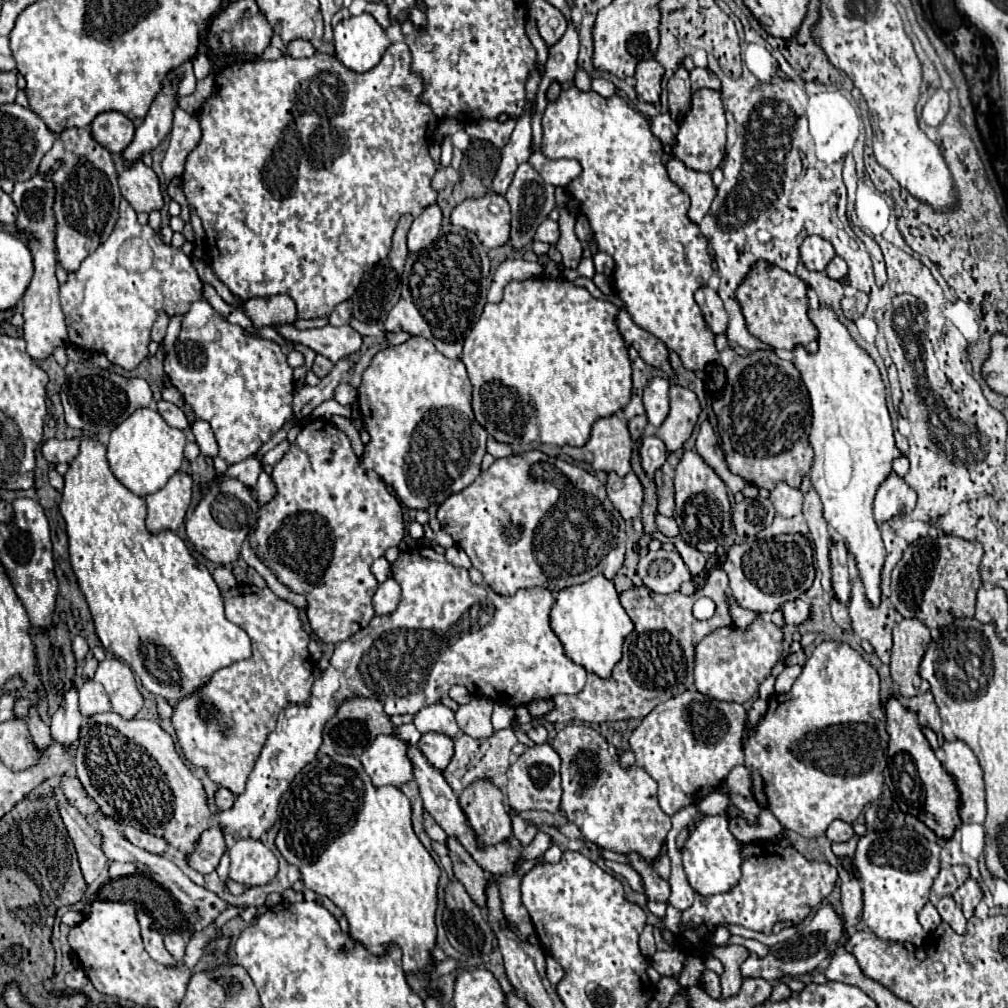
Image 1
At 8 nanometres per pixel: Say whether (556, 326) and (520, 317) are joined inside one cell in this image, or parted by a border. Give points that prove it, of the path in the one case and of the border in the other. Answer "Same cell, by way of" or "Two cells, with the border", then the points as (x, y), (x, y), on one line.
Same cell, by way of (544, 329)

